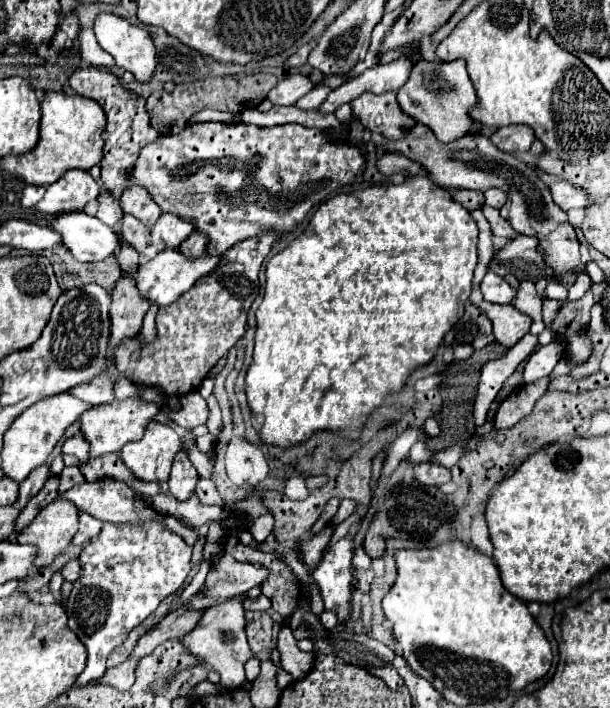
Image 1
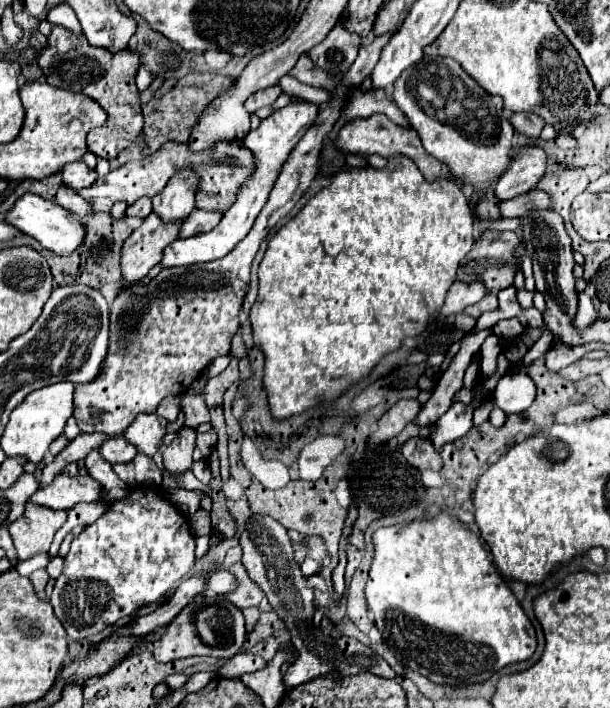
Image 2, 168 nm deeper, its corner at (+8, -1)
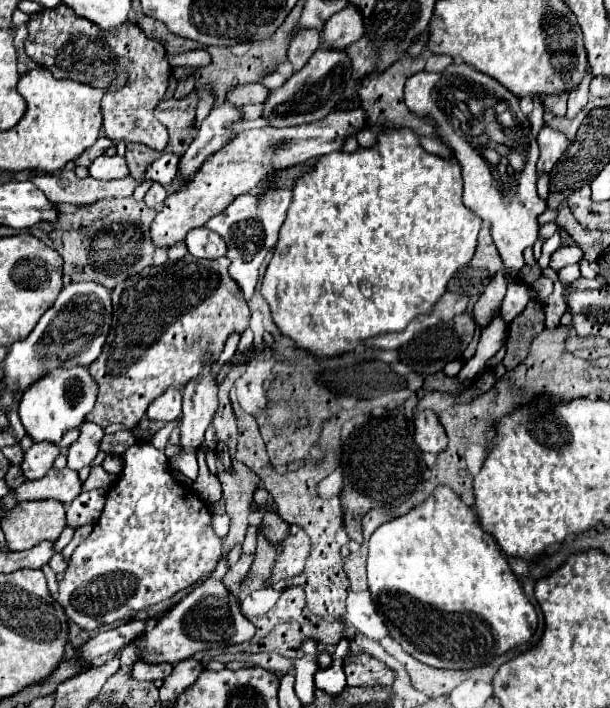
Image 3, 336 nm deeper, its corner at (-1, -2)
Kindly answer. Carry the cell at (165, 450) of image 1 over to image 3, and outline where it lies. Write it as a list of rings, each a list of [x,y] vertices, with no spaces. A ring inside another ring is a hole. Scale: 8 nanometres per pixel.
[[[171,388],[163,396],[151,402],[147,410],[147,418],[151,422],[171,422],[181,416],[181,390]]]

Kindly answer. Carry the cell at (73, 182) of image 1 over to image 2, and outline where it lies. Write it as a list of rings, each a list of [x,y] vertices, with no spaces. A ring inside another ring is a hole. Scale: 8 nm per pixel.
[[[76,161],[76,163],[64,165],[62,177],[64,177],[64,183],[66,183],[68,187],[72,187],[74,191],[78,191],[78,189],[82,189],[82,187],[92,185],[92,183],[98,179],[98,173],[96,173],[94,169],[90,169],[84,161]]]

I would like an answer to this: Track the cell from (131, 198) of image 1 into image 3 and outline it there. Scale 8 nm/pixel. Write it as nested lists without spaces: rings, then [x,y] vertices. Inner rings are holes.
[[[153,184],[153,186],[149,188],[149,192],[145,194],[145,204],[147,204],[149,208],[159,208],[165,198],[167,198],[165,188],[163,188],[161,184]]]

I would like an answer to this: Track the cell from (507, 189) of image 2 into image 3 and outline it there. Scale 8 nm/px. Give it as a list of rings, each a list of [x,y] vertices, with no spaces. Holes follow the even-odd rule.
[[[541,128],[541,132],[537,134],[537,144],[541,152],[537,162],[537,174],[549,174],[569,144],[561,132],[551,128]]]

